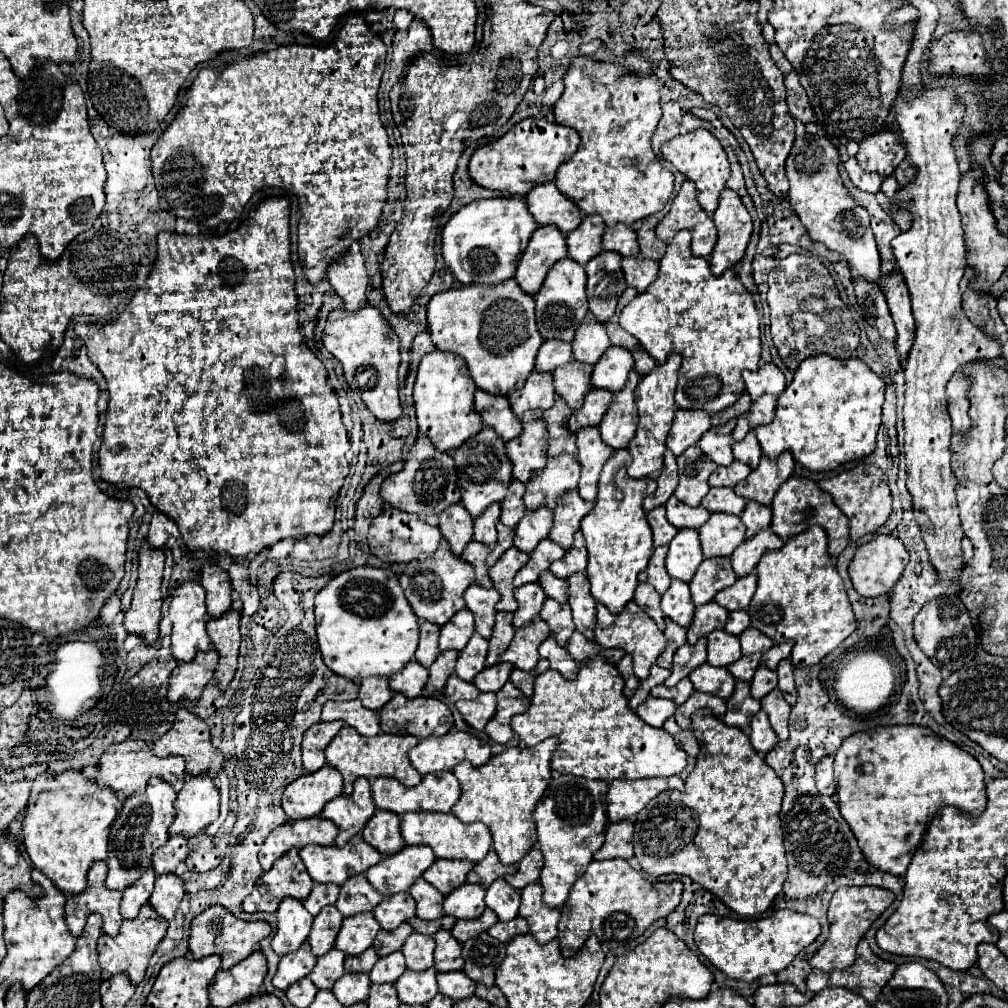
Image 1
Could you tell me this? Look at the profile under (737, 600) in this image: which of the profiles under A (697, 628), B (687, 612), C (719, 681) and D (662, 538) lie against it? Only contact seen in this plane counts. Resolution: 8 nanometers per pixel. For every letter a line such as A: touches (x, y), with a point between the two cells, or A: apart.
A: touches (721, 605)
B: apart
C: apart
D: apart

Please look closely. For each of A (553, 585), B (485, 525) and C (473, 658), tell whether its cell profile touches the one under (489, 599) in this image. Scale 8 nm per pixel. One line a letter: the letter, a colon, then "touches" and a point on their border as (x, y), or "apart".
A: apart
B: apart
C: touches (481, 635)

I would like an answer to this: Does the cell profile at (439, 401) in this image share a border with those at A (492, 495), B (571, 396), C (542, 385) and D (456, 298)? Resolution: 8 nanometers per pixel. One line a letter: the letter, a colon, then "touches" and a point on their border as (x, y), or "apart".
A: touches (467, 439)
B: apart
C: apart
D: touches (463, 360)

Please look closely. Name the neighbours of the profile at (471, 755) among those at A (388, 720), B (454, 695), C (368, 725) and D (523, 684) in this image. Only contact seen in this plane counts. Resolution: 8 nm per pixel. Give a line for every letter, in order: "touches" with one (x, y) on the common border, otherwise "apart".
A: touches (436, 735)
B: apart
C: apart
D: apart

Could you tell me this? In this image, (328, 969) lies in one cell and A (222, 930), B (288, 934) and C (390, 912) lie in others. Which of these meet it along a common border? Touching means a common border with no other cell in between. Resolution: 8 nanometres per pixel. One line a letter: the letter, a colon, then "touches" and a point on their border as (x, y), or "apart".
A: apart
B: apart
C: apart

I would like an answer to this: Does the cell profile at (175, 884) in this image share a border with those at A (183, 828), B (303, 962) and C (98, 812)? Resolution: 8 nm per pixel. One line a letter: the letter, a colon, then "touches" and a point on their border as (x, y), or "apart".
A: apart
B: apart
C: apart

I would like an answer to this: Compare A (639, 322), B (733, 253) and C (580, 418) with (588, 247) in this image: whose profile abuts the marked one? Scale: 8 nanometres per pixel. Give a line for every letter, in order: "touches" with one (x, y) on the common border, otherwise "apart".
A: apart
B: apart
C: apart

